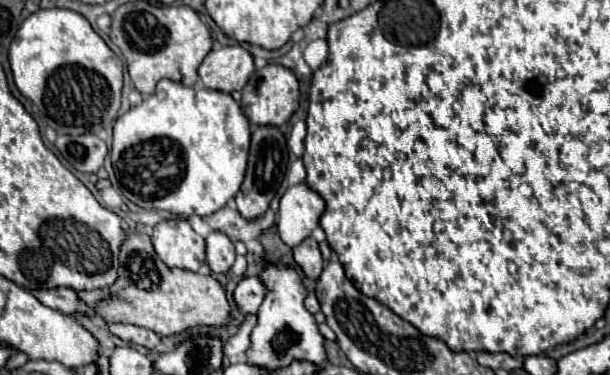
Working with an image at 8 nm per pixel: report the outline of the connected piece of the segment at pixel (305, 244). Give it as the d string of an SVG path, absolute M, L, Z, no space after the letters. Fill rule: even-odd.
M314 238L302 240L298 246L292 248L292 254L294 254L294 262L302 268L306 278L316 280L320 276L324 262L322 262L322 254L318 250L318 242Z

